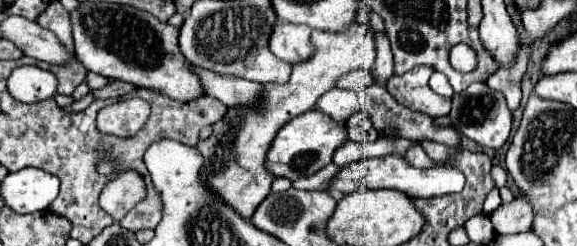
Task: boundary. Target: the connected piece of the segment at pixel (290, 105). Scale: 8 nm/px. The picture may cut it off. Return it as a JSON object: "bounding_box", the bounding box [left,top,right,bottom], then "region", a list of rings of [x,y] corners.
{"bounding_box":[196,21,376,219],"region":[[[354,21],[346,31],[328,33],[312,31],[312,43],[316,43],[316,55],[308,63],[292,67],[290,81],[284,85],[264,85],[262,113],[248,115],[244,111],[228,109],[228,115],[214,125],[214,133],[206,141],[198,141],[196,149],[204,157],[204,167],[200,169],[200,181],[216,193],[226,205],[230,205],[242,219],[250,219],[256,207],[270,193],[272,175],[264,171],[264,149],[276,137],[276,131],[290,119],[316,107],[316,101],[334,87],[336,79],[352,69],[370,69],[376,61],[374,31],[370,25]]]}

